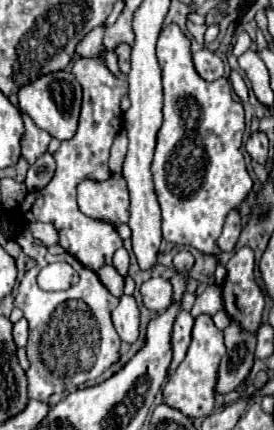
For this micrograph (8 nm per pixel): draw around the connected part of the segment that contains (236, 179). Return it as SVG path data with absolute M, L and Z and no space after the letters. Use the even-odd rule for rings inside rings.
M169 24L161 30L157 40L157 58L163 74L163 124L157 132L157 148L153 158L153 180L159 206L163 212L163 240L173 244L187 244L195 250L219 256L217 238L223 222L231 210L239 210L243 200L253 190L253 180L245 168L241 154L241 140L245 132L245 118L241 102L233 100L231 86L225 78L213 82L203 80L191 60L191 42L177 24Z

